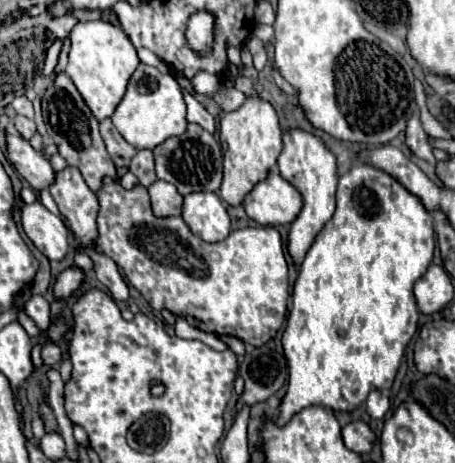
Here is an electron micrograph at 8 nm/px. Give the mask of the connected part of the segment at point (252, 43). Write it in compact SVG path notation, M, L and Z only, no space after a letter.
M251 35L249 41L247 41L247 47L249 47L251 55L253 55L253 65L255 65L255 69L261 71L261 69L267 65L267 53L265 53L263 43L261 43L255 35Z

